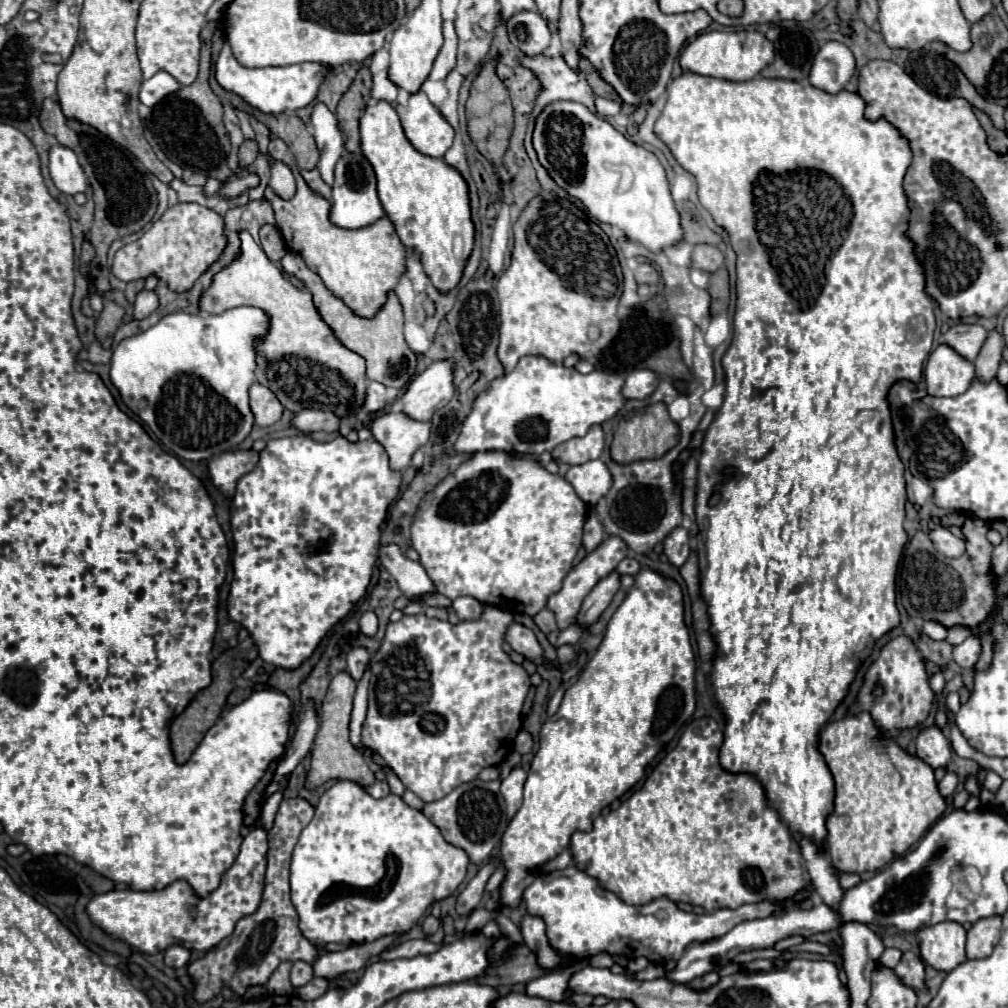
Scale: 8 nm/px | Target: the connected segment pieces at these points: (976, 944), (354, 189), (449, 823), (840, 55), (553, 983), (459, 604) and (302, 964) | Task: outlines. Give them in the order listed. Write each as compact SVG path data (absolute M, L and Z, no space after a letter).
M998 915L978 919L970 931L966 941L966 957L968 959L984 959L992 953L996 943L1000 941L1000 923L1002 919Z
M360 151L342 155L336 165L336 181L332 185L332 223L342 229L362 229L380 217L384 217L384 209L376 193L376 175L370 161Z
M480 779L462 783L446 797L432 801L432 803L424 803L422 813L440 829L440 833L444 835L444 839L448 843L464 849L468 853L470 861L476 865L484 863L492 855L494 847L498 845L498 841L502 839L502 835L508 827L506 803L500 793L500 779L488 781L488 783L480 781Z
M828 41L812 63L810 83L826 93L840 93L854 75L854 69L852 51L838 41Z
M577 959L568 967L552 971L540 979L534 979L526 985L526 993L530 997L542 997L548 1001L564 1001L566 989L568 989L568 979L572 977L576 971L589 965L589 959Z
M458 597L452 601L450 609L456 611L458 619L466 621L466 619L480 619L482 611L484 611L484 603L480 603L474 597Z
M296 961L296 963L292 965L290 981L292 981L294 987L302 987L302 985L306 985L312 977L314 977L314 969L312 969L310 963L306 963L306 961Z

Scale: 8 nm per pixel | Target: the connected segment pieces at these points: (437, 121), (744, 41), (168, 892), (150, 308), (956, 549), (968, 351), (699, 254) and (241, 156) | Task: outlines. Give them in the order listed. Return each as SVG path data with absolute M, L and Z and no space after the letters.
M422 91L412 93L406 105L396 105L396 111L406 137L420 153L428 157L444 157L452 145L454 129Z
M704 31L694 41L690 41L682 55L680 65L684 71L694 71L700 75L710 75L728 81L748 81L754 79L766 65L774 61L774 45L760 31Z
M256 825L256 829L244 837L234 865L222 875L220 887L206 899L196 897L186 881L176 881L162 891L112 889L108 893L94 895L86 905L86 913L92 925L148 955L160 953L170 945L182 945L192 951L208 951L234 931L240 917L258 909L264 887L266 851L266 831Z
M140 291L138 297L136 297L136 301L134 301L134 313L132 313L132 319L140 321L140 319L148 317L150 313L156 311L158 305L160 305L160 303L158 303L158 297L156 297L154 291Z
M936 525L934 531L930 531L930 541L934 543L934 547L946 555L946 557L960 557L964 553L964 541L954 537L946 527Z
M958 323L944 333L944 343L948 343L952 349L956 349L968 361L974 361L982 343L986 341L986 335L988 335L988 331L982 325Z
M696 245L692 251L692 263L694 267L714 273L716 269L720 269L724 265L724 255L718 247L714 245Z
M254 139L244 141L242 147L240 147L240 151L238 151L238 165L240 165L240 169L244 171L248 165L254 163L256 157L258 157L258 143Z

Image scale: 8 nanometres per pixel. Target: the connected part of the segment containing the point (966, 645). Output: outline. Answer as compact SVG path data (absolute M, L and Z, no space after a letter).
M976 635L968 637L960 645L954 645L952 649L952 659L958 667L974 667L978 657L980 657L980 641Z

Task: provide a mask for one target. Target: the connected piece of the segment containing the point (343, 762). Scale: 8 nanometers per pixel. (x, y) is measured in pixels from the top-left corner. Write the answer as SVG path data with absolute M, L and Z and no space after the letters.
M338 673L328 687L328 693L322 701L322 711L320 711L320 729L318 735L314 739L314 749L312 749L312 763L310 763L310 771L306 777L306 787L314 789L330 779L350 779L356 781L358 785L366 787L372 785L374 773L370 771L370 767L366 765L362 753L350 743L348 739L348 723L350 723L350 713L352 713L352 699L354 699L354 691L356 691L356 681L346 673Z

